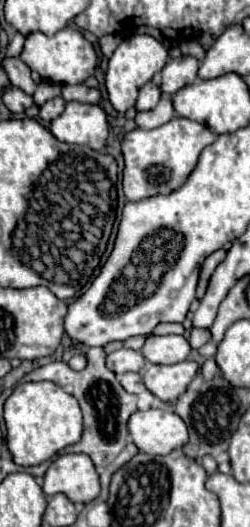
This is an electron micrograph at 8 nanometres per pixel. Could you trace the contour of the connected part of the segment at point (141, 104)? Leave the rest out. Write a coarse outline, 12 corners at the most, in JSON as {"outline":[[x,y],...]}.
{"outline":[[155,81],[139,89],[135,109],[149,111],[159,103],[161,91]]}

